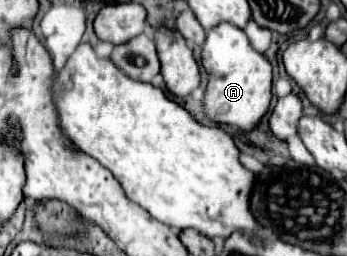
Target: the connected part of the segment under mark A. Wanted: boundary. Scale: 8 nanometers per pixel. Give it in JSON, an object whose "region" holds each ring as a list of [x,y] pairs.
{"region":[[[220,23],[206,33],[202,47],[202,67],[206,69],[204,115],[216,125],[230,125],[242,131],[258,127],[272,101],[272,65],[248,41],[246,33],[234,25]]]}

